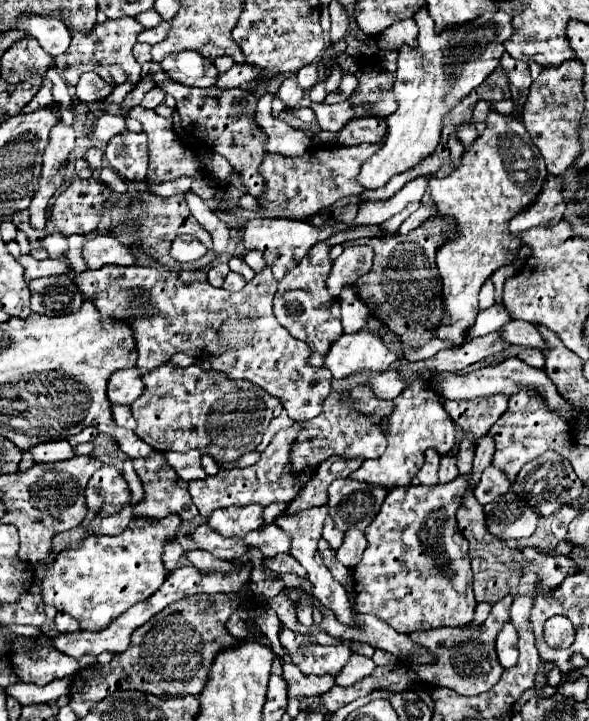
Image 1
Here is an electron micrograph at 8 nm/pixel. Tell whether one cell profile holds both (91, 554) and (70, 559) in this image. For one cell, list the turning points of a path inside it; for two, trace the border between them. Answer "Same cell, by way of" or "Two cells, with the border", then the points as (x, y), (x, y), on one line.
Same cell, by way of (71, 562)

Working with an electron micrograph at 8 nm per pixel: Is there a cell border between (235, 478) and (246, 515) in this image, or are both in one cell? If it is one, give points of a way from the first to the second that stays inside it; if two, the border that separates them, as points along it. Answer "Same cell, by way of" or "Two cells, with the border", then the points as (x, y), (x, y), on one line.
Two cells, with the border (208, 518), (215, 510), (220, 510), (221, 508), (230, 508), (231, 506), (241, 507), (248, 506), (249, 504), (258, 504), (265, 507)

